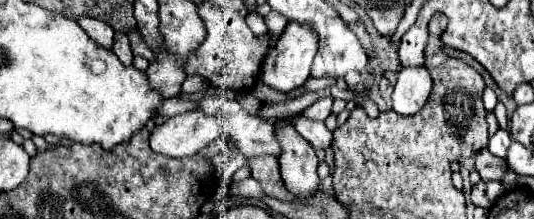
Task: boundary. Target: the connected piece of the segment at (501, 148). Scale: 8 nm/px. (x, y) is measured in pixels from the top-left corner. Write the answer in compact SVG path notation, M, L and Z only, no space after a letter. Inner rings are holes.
M497 130L497 132L489 138L489 146L487 146L487 148L489 148L495 156L505 158L509 144L511 144L511 136L509 136L509 132L507 132L507 130Z

